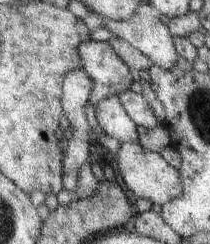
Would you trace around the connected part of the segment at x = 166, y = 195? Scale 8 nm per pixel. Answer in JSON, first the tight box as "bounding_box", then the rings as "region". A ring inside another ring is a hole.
{"bounding_box":[114,142,181,206],"region":[[[125,142],[120,144],[115,152],[114,162],[117,164],[123,183],[135,198],[149,199],[152,204],[162,206],[181,193],[178,171],[167,164],[158,152],[147,151],[137,143]]]}

